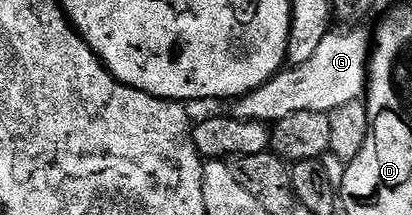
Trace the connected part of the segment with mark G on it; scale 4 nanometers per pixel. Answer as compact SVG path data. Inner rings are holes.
M347 26L344 32L332 30L325 38L321 38L321 46L317 46L313 58L309 62L284 67L276 72L275 77L269 82L265 82L260 88L247 92L244 96L238 97L234 101L233 111L236 120L256 120L258 124L274 125L276 120L289 118L289 114L298 112L326 112L330 114L337 110L337 106L345 106L345 102L353 102L364 95L367 86L367 69L369 67L369 57L373 47L373 36L370 31L366 32L359 26Z

